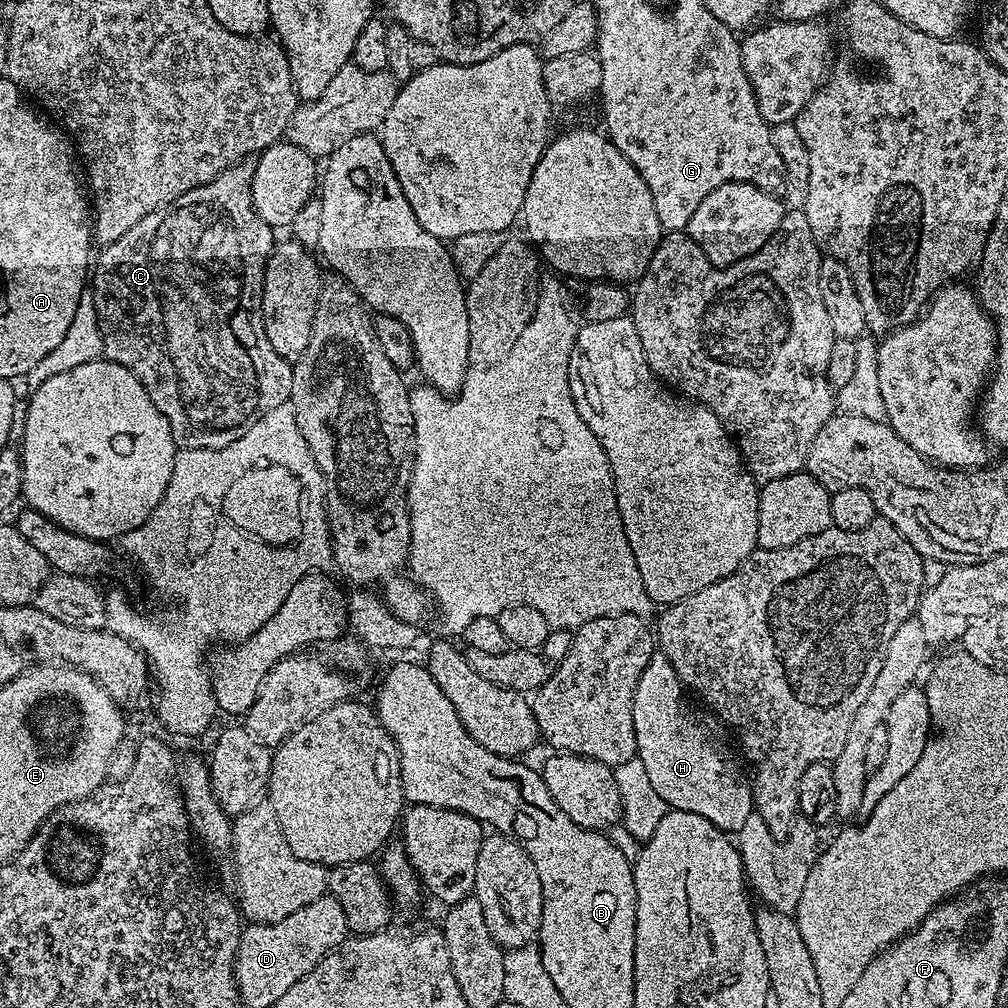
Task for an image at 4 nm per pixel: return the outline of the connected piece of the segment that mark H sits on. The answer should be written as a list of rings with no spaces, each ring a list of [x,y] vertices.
[[[663,654],[653,655],[638,678],[632,703],[636,751],[654,790],[673,809],[706,818],[725,834],[739,834],[742,822],[754,815],[752,785],[740,780],[740,768],[728,752],[716,745],[704,724],[691,720],[680,701],[682,685],[674,666]]]

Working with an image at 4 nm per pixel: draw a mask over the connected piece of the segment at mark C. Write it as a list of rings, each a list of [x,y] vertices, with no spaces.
[[[244,156],[241,160],[222,169],[208,184],[191,188],[183,192],[173,204],[152,212],[142,218],[139,224],[126,234],[122,234],[112,244],[105,244],[99,249],[100,261],[95,261],[94,275],[90,280],[90,295],[100,323],[100,336],[104,340],[103,355],[115,364],[121,364],[131,370],[142,382],[146,394],[150,394],[150,402],[158,406],[158,410],[170,422],[172,437],[176,439],[177,449],[182,448],[225,448],[230,446],[244,433],[243,425],[258,422],[270,410],[284,408],[292,398],[293,365],[270,346],[270,338],[266,338],[264,315],[262,314],[262,294],[264,293],[264,268],[268,265],[268,257],[274,247],[274,230],[254,210],[252,201],[252,179],[256,169],[256,156]]]

